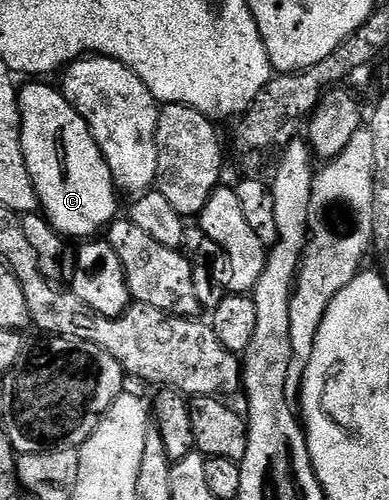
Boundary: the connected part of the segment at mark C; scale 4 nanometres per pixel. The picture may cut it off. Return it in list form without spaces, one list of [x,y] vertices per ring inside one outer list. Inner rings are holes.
[[[30,81],[18,93],[18,111],[22,114],[22,152],[34,192],[38,198],[41,214],[57,229],[63,237],[71,235],[74,241],[86,241],[98,230],[109,228],[118,211],[120,192],[112,177],[112,169],[108,169],[108,161],[104,161],[104,153],[100,153],[100,145],[92,137],[84,117],[76,113],[76,109],[57,86],[49,87],[46,81]]]

